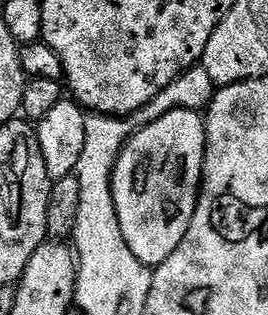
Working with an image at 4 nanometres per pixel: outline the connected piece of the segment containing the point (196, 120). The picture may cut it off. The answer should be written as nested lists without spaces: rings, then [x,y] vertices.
[[[175,109],[170,111],[170,115],[162,115],[162,119],[150,123],[150,127],[142,127],[142,131],[135,133],[125,145],[112,176],[114,207],[118,211],[126,247],[130,247],[130,251],[134,251],[136,258],[144,265],[158,266],[170,259],[174,251],[178,251],[194,219],[196,203],[200,199],[200,182],[204,179],[204,152],[207,142],[204,117],[195,109]]]

